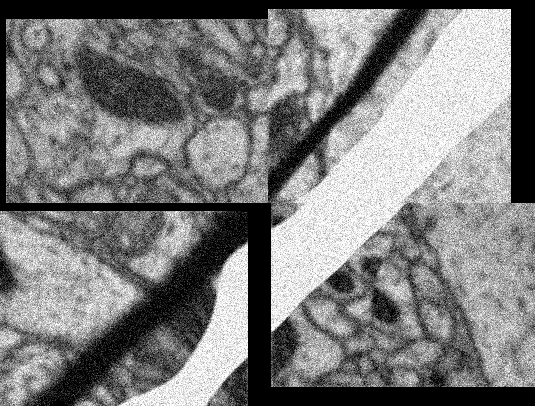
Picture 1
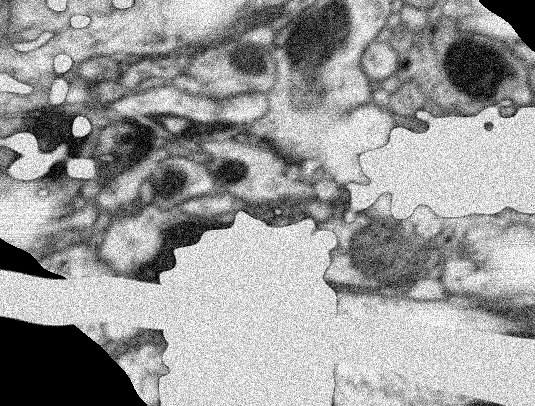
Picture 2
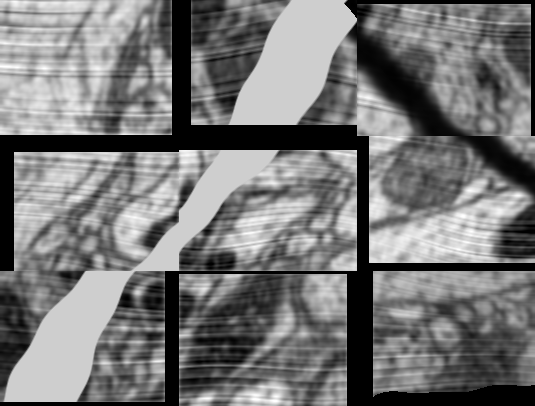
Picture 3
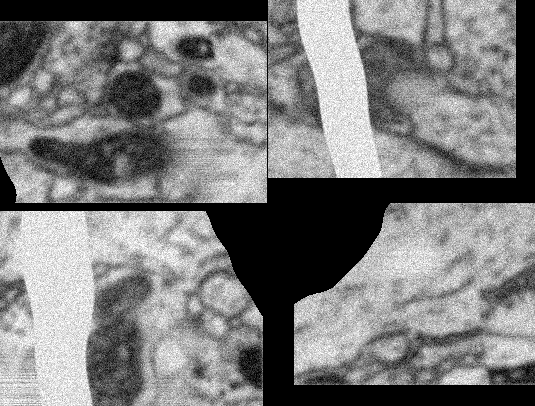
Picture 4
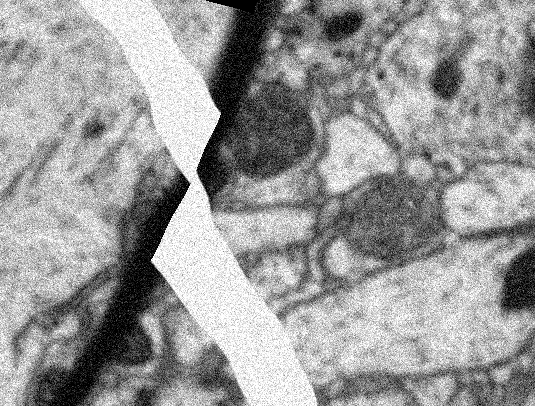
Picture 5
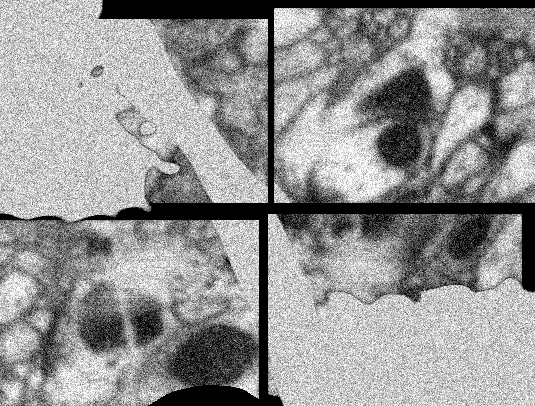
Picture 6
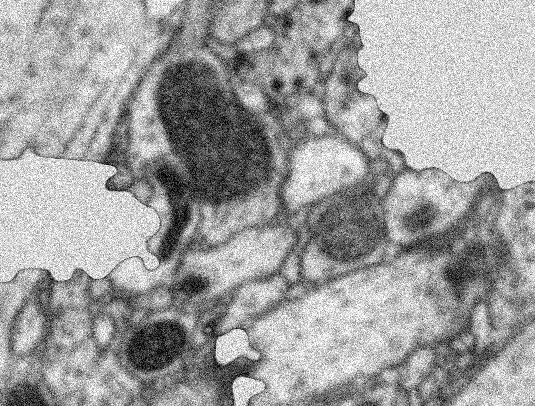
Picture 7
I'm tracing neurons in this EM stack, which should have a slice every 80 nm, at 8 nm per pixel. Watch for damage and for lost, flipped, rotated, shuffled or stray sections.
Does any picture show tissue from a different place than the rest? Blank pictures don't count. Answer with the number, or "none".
6

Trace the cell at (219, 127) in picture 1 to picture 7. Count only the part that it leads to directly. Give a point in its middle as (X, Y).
(320, 168)

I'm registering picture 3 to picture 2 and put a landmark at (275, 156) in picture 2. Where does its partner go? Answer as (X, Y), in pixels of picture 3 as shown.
(278, 199)

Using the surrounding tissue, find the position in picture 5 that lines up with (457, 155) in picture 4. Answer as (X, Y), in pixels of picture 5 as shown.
(513, 220)

